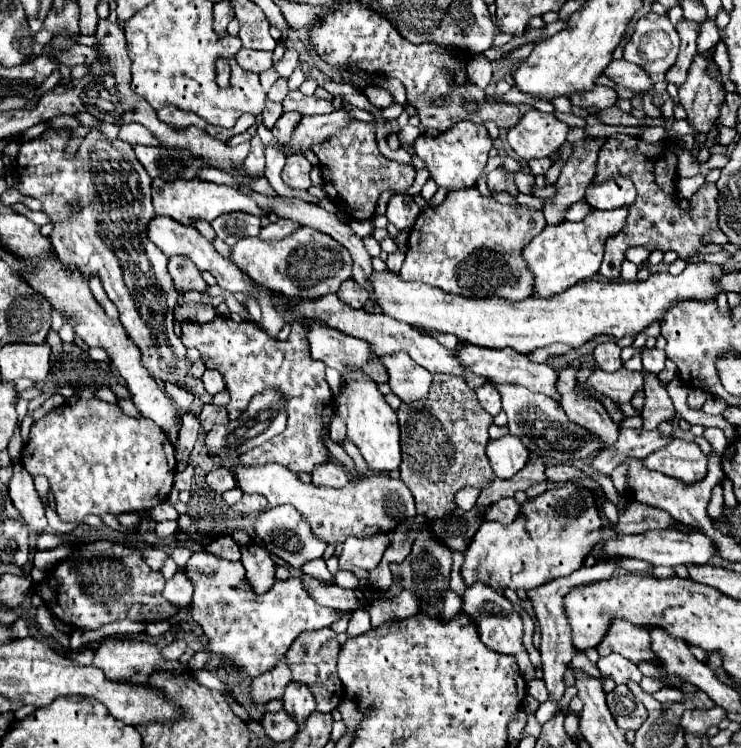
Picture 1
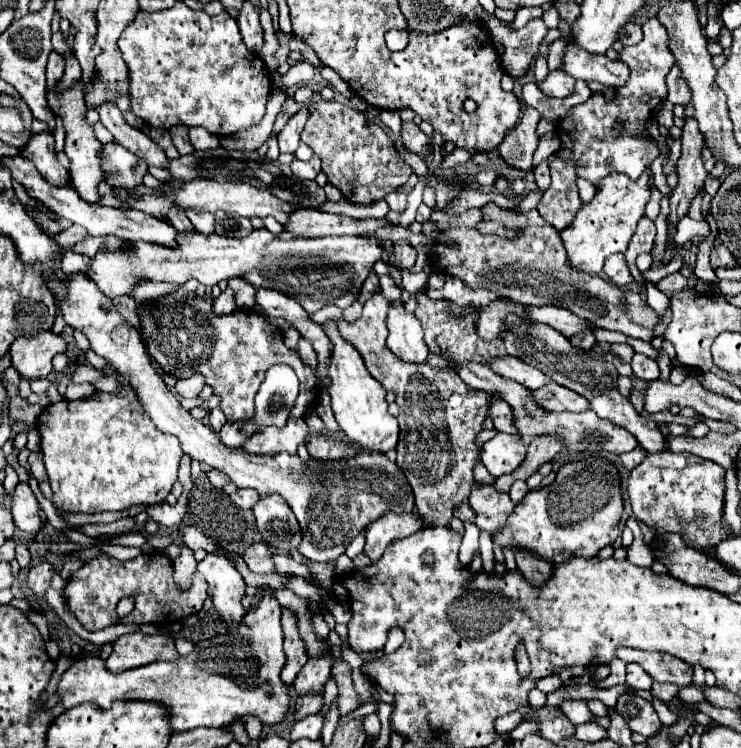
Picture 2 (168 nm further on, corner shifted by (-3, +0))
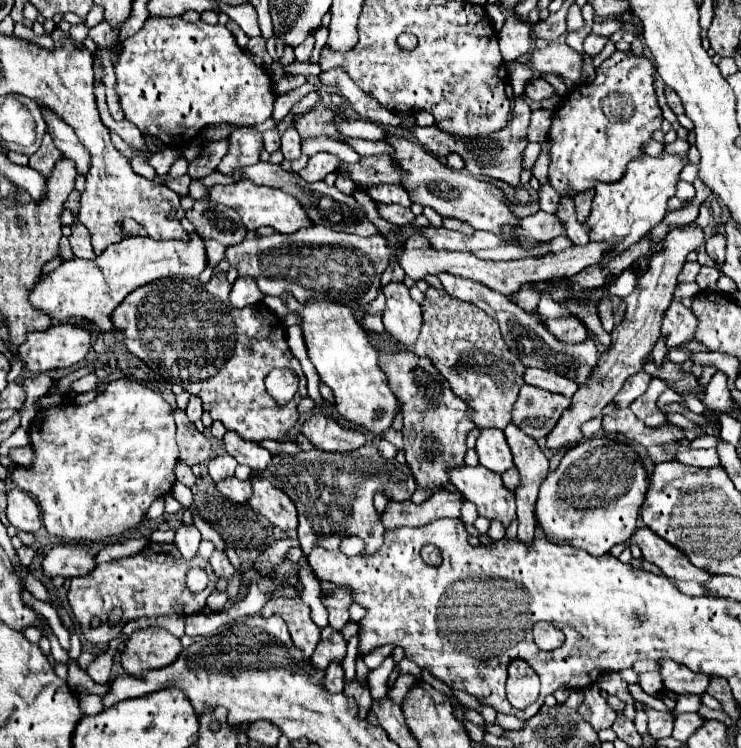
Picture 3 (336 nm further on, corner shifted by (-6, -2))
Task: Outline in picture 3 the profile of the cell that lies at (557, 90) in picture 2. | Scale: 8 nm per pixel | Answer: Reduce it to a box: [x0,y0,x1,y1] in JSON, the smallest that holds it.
[526,79,556,101]

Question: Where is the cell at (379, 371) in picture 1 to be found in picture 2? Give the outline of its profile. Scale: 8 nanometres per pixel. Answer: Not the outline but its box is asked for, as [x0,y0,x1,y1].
[311,291,489,527]

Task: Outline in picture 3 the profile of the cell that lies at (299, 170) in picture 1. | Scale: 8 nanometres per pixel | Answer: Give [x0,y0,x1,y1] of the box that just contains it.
[298,153,338,181]

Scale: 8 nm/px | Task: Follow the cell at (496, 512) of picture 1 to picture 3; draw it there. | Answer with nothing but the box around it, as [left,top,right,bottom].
[450,467,516,527]

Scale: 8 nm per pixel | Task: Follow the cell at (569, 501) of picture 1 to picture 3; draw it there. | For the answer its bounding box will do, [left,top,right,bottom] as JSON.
[536,437,648,555]

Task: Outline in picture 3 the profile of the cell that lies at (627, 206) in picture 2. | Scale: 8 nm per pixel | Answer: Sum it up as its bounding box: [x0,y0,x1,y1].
[582,155,686,263]

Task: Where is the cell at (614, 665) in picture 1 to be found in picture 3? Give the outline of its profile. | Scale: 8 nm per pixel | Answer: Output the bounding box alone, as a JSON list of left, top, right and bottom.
[638,671,662,695]

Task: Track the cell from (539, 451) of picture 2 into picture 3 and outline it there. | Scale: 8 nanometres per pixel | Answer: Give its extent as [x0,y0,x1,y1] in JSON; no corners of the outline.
[546,223,704,451]

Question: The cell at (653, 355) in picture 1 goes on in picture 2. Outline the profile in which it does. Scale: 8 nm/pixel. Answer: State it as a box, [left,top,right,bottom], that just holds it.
[631,353,659,381]

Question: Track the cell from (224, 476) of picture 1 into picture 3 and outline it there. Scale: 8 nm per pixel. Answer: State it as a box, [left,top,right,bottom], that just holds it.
[208,455,236,483]

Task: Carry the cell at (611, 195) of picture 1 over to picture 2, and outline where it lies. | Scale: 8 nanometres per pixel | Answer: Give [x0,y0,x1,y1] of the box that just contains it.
[555,17,675,185]

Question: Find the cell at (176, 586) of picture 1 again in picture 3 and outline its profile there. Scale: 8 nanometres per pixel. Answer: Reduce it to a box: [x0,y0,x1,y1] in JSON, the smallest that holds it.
[174,525,200,561]

